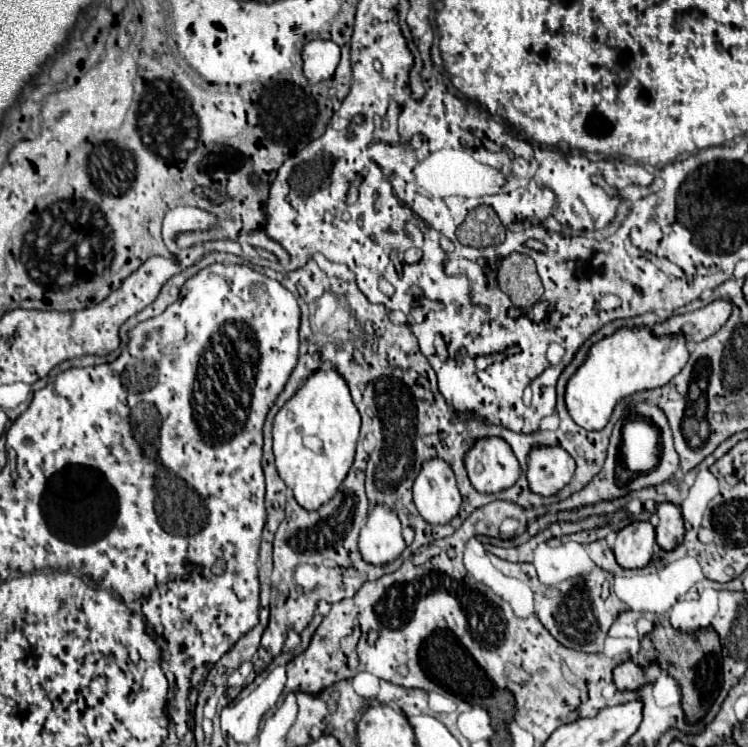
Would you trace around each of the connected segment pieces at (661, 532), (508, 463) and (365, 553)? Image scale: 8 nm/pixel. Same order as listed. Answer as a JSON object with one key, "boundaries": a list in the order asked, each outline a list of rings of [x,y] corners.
{"boundaries":[[[[661,503],[657,507],[657,515],[659,515],[659,525],[655,529],[657,545],[663,551],[673,551],[683,541],[685,535],[681,509],[673,503]]],[[[479,439],[465,457],[467,475],[479,493],[495,493],[517,481],[517,459],[511,447],[499,439]]],[[[377,505],[369,511],[369,521],[359,535],[359,551],[365,563],[387,565],[395,561],[405,549],[401,537],[401,523],[397,515],[383,505]]]]}

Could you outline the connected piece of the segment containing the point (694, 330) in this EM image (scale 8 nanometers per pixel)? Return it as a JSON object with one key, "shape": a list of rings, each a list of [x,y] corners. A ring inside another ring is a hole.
{"shape":[[[713,301],[707,307],[701,307],[693,313],[671,317],[671,319],[651,327],[651,331],[655,331],[655,335],[681,333],[687,341],[699,343],[699,341],[711,337],[715,331],[719,331],[719,327],[723,327],[723,323],[729,319],[729,315],[731,315],[731,303]]]}

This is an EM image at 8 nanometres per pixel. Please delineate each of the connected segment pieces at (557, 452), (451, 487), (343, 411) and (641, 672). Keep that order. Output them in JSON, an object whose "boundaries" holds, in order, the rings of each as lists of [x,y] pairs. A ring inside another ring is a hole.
{"boundaries":[[[[537,447],[529,457],[529,489],[551,497],[559,493],[573,477],[575,461],[561,447]]],[[[441,459],[427,461],[415,479],[413,499],[419,515],[427,523],[449,523],[461,507],[461,495],[451,467]]],[[[335,369],[315,371],[277,413],[273,421],[273,455],[277,473],[285,485],[293,489],[293,495],[303,509],[319,509],[341,487],[355,457],[359,427],[359,411],[351,401],[345,379]],[[313,439],[321,443],[321,451],[315,451],[305,443]]],[[[625,661],[613,669],[613,683],[617,691],[637,691],[647,683],[655,683],[659,675],[661,675],[661,669],[657,667],[641,669],[633,661]]]]}

